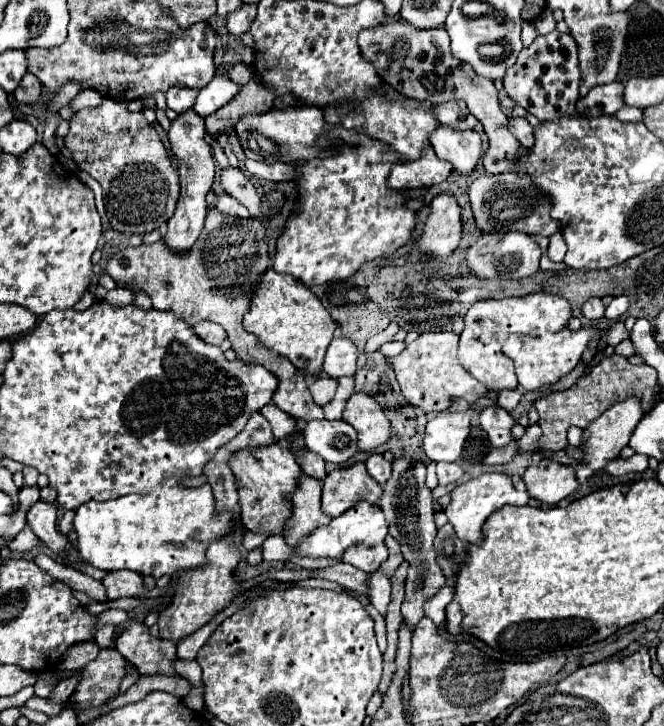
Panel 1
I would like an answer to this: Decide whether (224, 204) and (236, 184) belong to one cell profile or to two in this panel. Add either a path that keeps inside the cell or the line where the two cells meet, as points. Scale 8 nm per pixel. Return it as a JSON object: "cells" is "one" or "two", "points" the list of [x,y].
{"cells":"two","points":[[225,192],[227,192],[229,195],[232,195],[232,198],[237,199],[237,201],[240,201],[245,207],[247,207],[250,216]]}

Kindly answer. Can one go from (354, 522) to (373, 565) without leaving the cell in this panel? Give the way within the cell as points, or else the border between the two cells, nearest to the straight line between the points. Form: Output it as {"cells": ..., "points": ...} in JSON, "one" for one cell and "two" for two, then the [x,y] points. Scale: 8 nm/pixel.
{"cells":"two","points":[[340,559],[345,554],[345,551],[348,551],[351,547],[370,547],[371,545],[376,545],[377,543],[384,542]]}

